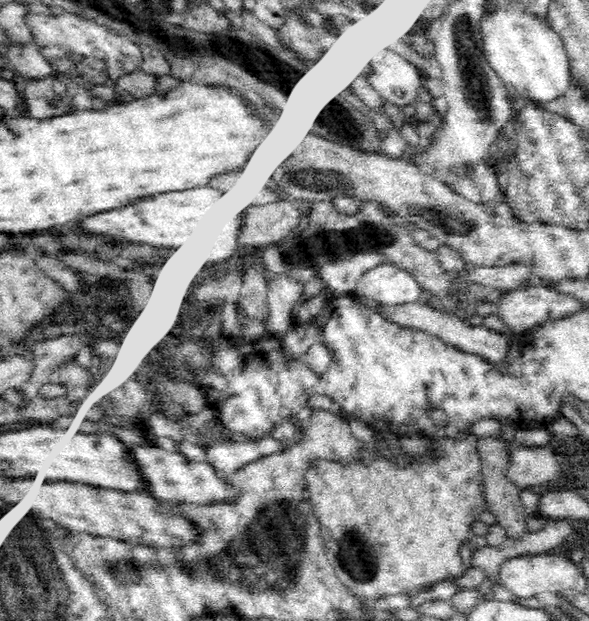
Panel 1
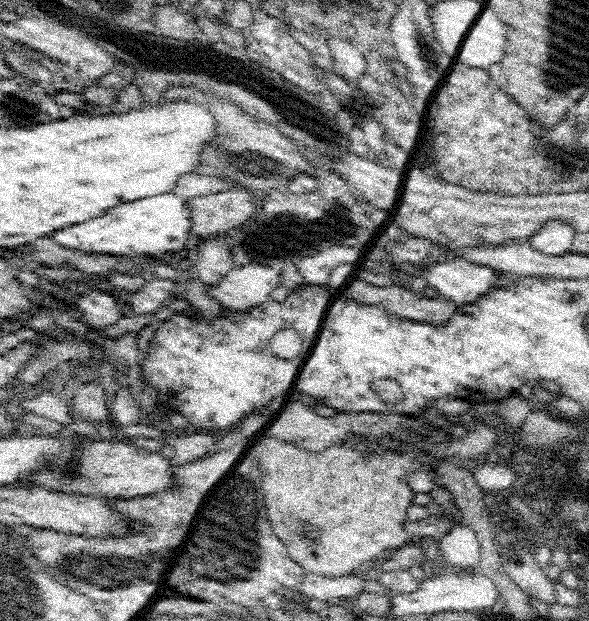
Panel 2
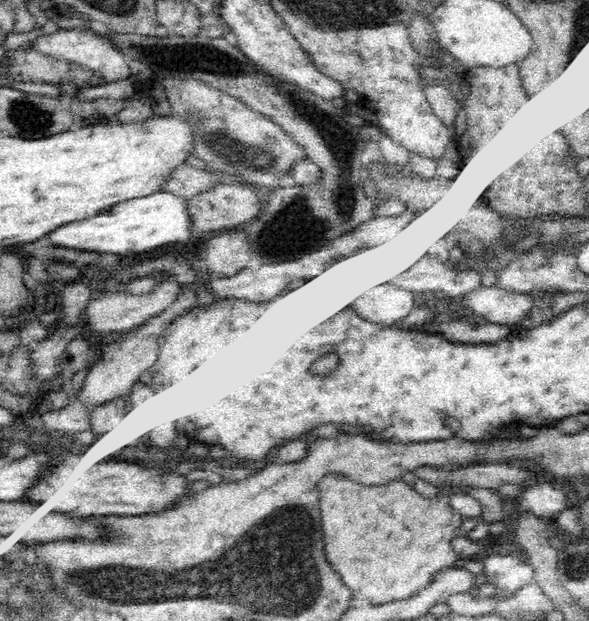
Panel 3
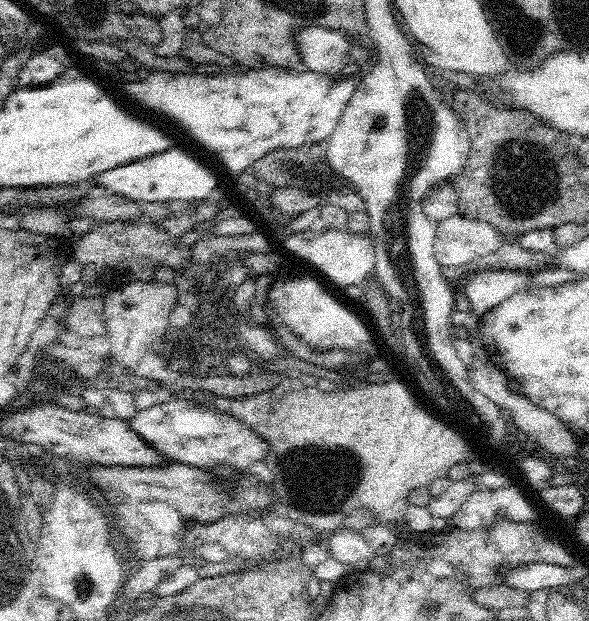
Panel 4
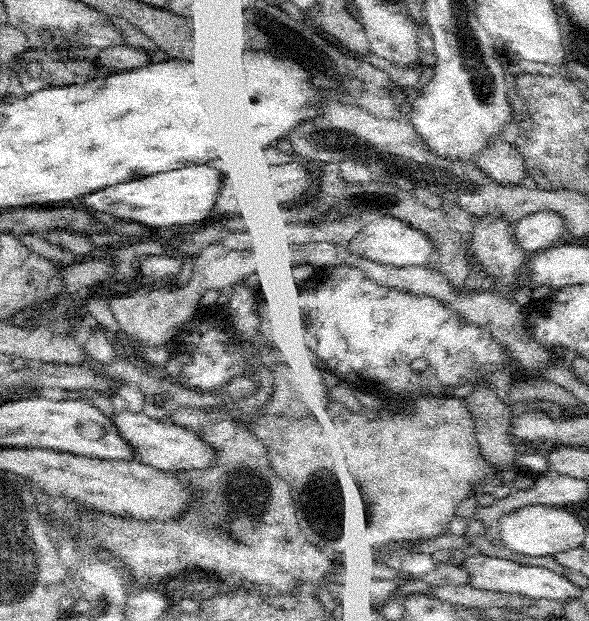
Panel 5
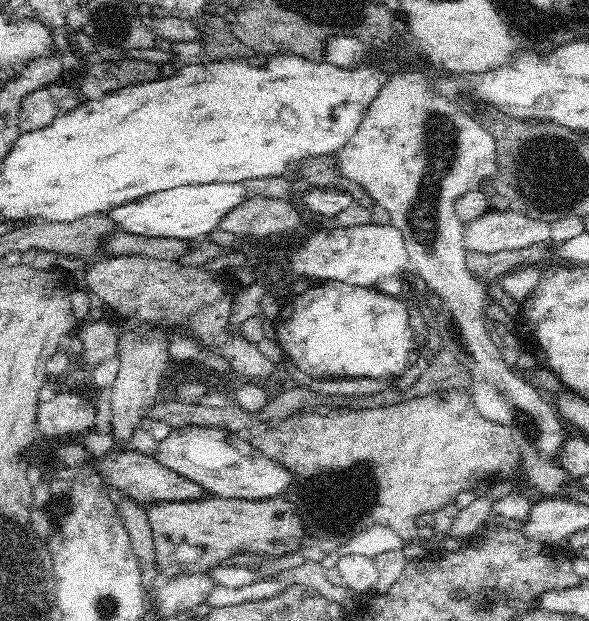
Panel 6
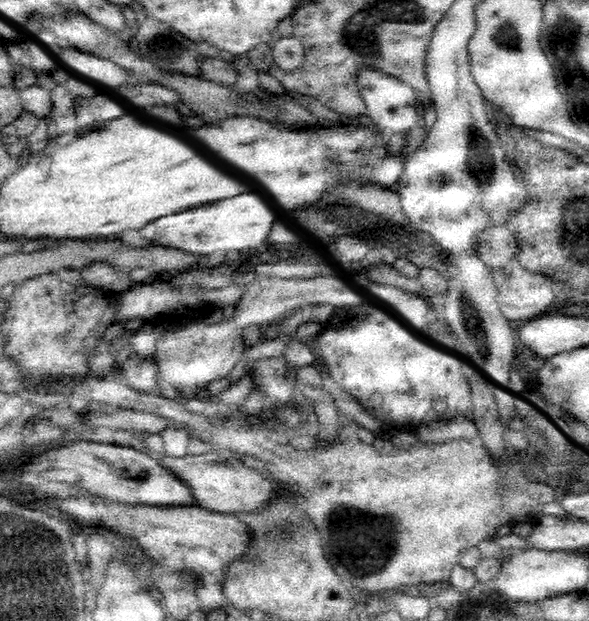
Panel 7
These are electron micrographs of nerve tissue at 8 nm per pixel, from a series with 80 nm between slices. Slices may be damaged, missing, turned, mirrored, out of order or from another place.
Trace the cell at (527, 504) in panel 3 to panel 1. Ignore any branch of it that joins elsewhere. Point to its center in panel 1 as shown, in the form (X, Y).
(559, 502)

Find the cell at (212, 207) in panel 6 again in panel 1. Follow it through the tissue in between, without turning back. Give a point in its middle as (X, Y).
(186, 220)

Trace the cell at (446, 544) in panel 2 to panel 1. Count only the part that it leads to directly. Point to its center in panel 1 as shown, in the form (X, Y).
(533, 574)

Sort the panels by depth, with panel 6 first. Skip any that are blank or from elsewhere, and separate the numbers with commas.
6, 4, 7, 5, 1, 2, 3

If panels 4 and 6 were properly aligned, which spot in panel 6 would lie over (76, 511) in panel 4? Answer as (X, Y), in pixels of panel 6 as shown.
(95, 541)

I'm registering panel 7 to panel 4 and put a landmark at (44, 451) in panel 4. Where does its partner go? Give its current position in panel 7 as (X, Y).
(100, 494)

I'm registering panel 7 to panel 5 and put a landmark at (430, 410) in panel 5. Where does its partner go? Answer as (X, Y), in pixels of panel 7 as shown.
(451, 453)

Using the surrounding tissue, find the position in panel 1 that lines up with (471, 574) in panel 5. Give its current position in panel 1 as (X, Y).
(476, 616)

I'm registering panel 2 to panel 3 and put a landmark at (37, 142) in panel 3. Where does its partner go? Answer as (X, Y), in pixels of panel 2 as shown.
(23, 135)

